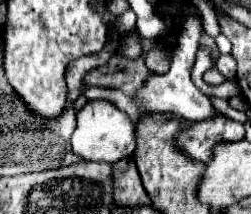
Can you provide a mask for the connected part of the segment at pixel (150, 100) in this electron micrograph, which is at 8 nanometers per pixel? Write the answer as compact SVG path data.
M189 16L185 20L185 26L181 30L181 36L179 36L179 44L177 48L173 50L173 58L171 58L171 66L169 66L169 72L165 76L149 76L145 86L135 94L135 98L129 98L125 96L123 92L119 90L111 90L111 88L93 88L93 86L81 86L81 96L85 96L87 100L95 100L95 98L105 98L105 100L111 100L113 104L117 104L121 110L125 110L129 114L129 118L137 124L139 116L143 114L157 114L157 112L173 112L175 116L179 118L185 118L185 120L205 120L205 118L213 118L213 114L221 114L213 102L191 82L191 70L193 70L193 64L195 64L195 52L199 48L199 34L201 34L201 22L197 16Z

